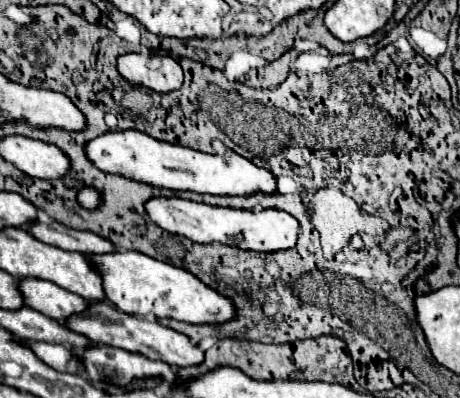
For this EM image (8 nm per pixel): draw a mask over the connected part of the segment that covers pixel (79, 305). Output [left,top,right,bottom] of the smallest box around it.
[18,277,88,321]

